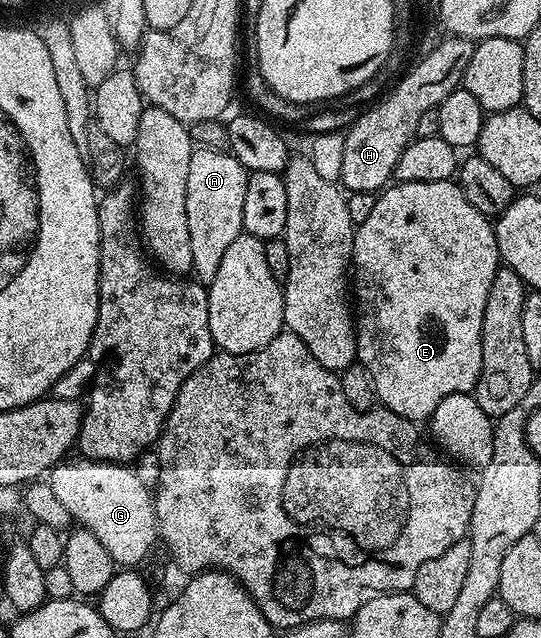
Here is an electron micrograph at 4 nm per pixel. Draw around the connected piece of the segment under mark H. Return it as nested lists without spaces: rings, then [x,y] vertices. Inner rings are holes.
[[[465,36],[445,38],[431,54],[418,61],[420,64],[412,72],[407,72],[400,78],[395,89],[392,87],[386,95],[358,113],[343,137],[345,158],[338,183],[348,193],[378,193],[388,187],[401,154],[416,139],[415,131],[421,114],[438,109],[444,98],[454,88],[462,85],[463,75],[469,66],[469,58],[473,58],[474,49],[475,44]]]

